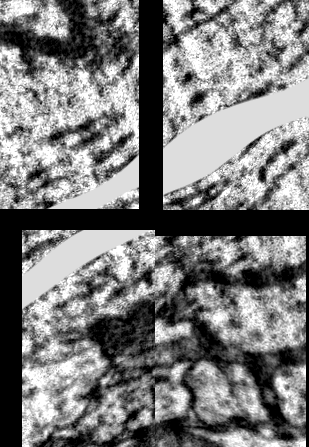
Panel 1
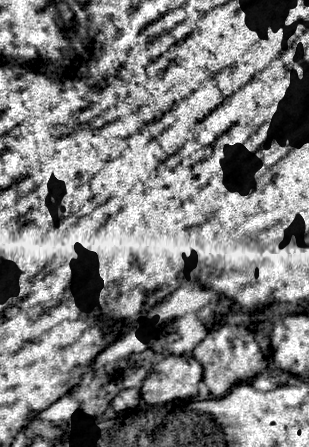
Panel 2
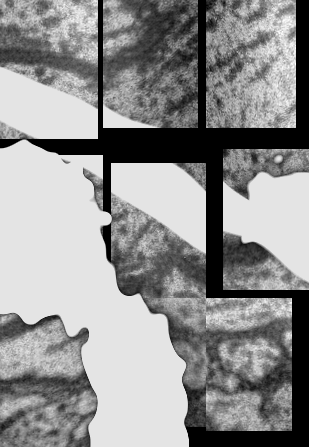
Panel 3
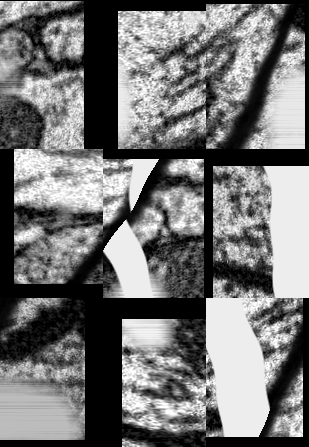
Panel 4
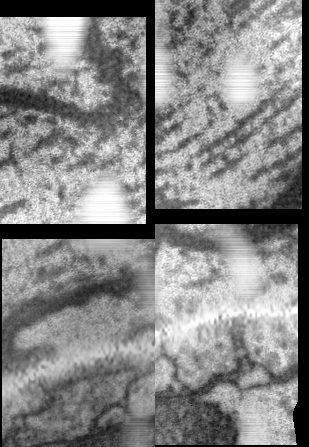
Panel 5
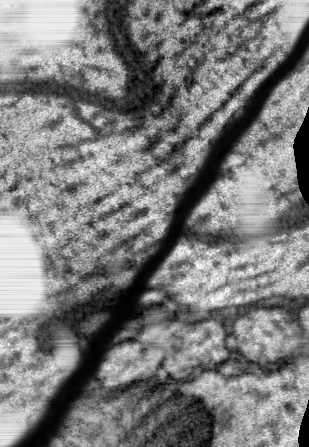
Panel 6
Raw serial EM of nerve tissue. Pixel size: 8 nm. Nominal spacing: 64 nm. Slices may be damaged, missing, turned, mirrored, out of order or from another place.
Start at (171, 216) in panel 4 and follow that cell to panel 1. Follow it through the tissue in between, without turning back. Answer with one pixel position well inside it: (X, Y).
(225, 390)

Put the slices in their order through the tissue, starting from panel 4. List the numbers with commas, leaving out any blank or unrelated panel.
4, 3, 5, 6, 1, 2

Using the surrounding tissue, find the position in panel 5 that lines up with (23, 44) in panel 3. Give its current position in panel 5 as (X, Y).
(4, 91)

